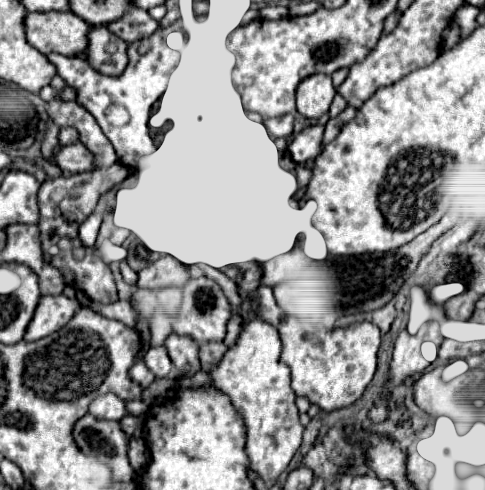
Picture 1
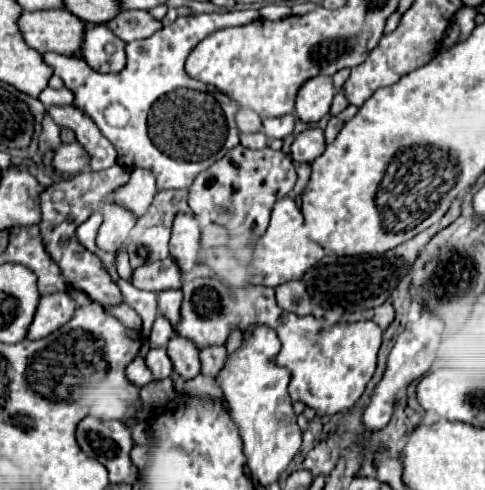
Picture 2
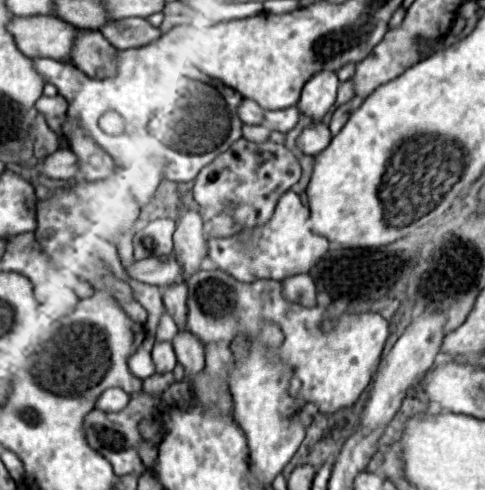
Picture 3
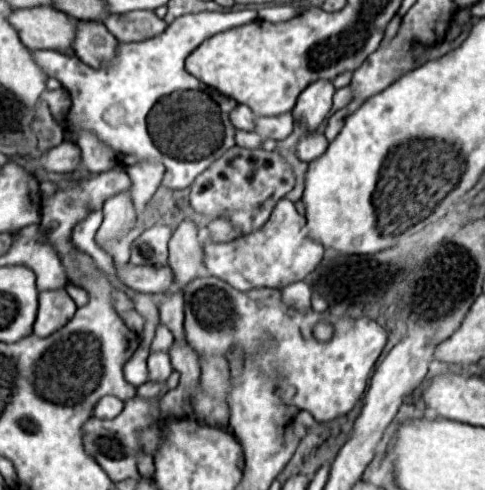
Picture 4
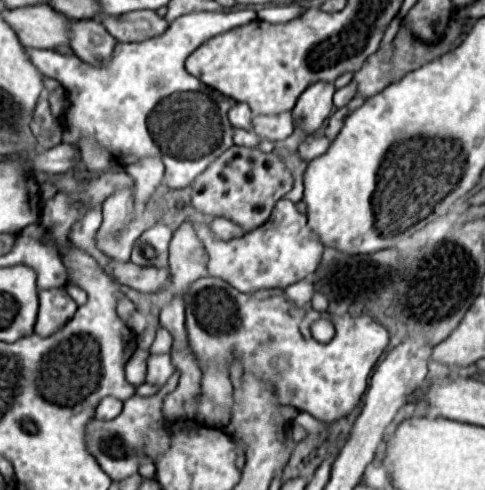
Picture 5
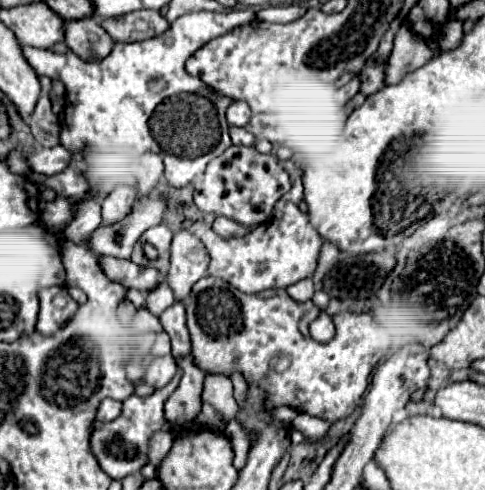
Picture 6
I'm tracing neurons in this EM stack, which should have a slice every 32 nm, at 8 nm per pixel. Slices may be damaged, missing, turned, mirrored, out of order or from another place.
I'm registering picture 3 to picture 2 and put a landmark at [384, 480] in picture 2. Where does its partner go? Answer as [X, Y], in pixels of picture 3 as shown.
[389, 473]

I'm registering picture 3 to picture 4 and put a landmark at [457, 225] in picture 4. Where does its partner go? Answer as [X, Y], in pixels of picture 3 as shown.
[462, 218]

